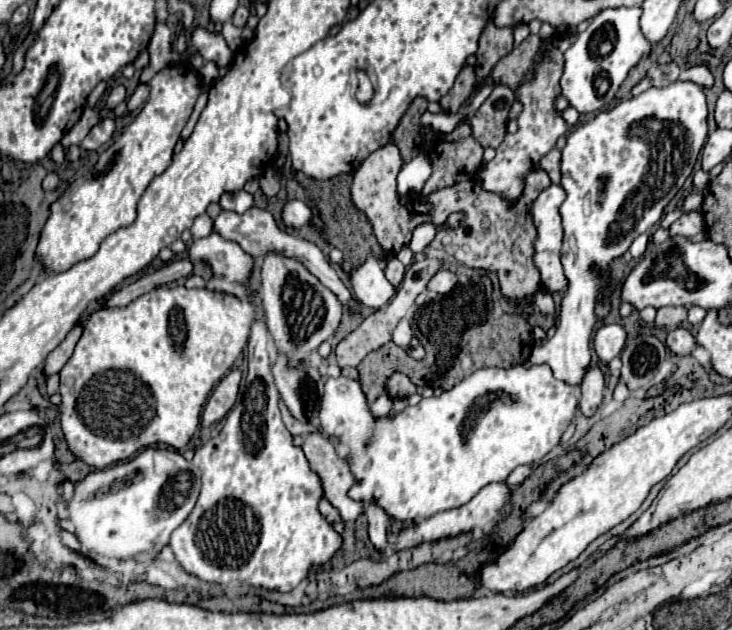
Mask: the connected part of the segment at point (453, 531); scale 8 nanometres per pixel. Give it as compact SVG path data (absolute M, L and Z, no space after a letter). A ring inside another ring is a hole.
M490 483L484 489L480 489L466 505L456 507L456 509L448 509L448 511L442 511L442 513L436 513L428 521L422 521L416 527L404 529L400 533L400 539L392 545L392 549L396 549L396 551L398 549L408 549L408 547L414 547L414 545L422 543L422 541L436 541L436 539L458 535L462 531L472 531L472 529L490 531L496 525L496 521L500 519L502 509L508 505L508 497L510 497L510 487L506 483Z

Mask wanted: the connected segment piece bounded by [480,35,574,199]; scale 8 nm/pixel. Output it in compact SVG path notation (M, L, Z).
M554 35L552 39L548 39L544 43L542 51L546 51L548 55L538 63L534 79L528 83L522 83L516 91L516 97L524 103L524 109L518 117L518 131L506 133L504 141L496 149L496 157L490 163L486 163L480 171L480 181L482 181L484 189L502 193L508 199L516 199L522 193L524 175L528 171L536 169L540 157L546 155L556 145L558 137L562 137L566 133L568 127L566 127L564 119L560 117L558 109L554 107L554 99L560 93L558 81L560 81L562 63L564 63L562 55L570 47L572 41L574 41L574 35Z

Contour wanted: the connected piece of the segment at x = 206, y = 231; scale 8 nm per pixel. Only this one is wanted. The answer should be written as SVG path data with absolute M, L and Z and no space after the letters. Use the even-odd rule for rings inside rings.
M206 213L200 215L200 217L196 217L196 221L194 221L192 229L190 229L190 233L192 233L194 239L198 239L198 237L208 237L212 231L214 231L214 219L208 217Z

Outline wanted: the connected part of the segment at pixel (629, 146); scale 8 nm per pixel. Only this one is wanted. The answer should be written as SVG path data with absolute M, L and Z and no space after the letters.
M674 81L666 87L650 87L636 97L624 97L610 111L600 111L594 119L568 131L566 147L562 149L560 181L562 189L566 191L566 199L560 205L560 215L564 227L562 265L568 287L562 293L558 331L548 343L532 349L530 363L548 363L556 379L580 385L584 369L590 363L590 337L596 325L594 307L610 263L622 257L640 233L648 231L662 219L664 207L676 197L684 181L690 177L696 157L706 143L706 121L708 107L704 89L692 81Z

